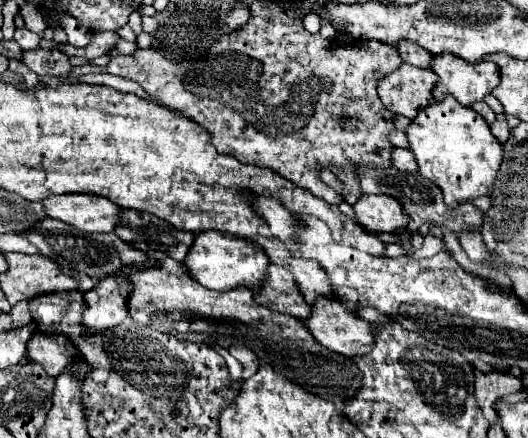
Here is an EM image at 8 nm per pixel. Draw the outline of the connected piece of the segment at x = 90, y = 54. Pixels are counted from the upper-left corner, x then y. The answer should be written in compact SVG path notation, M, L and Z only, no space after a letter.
M99 32L93 34L93 40L89 42L89 46L85 48L75 48L71 44L63 44L63 48L59 48L61 52L65 52L67 56L85 56L85 58L99 58L107 52L111 52L113 48L117 48L117 42L121 40L121 36L117 32Z

